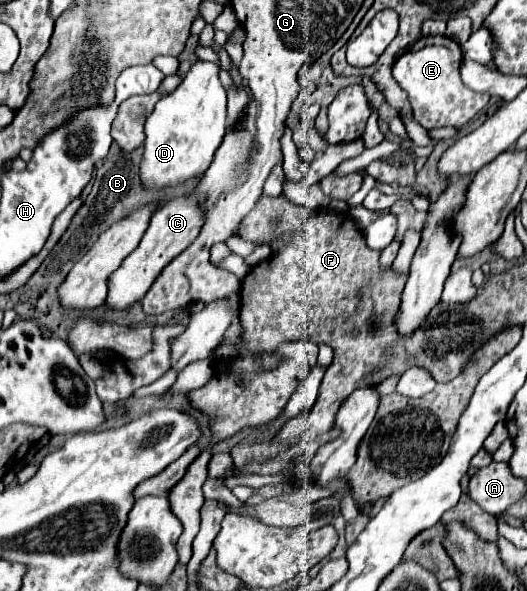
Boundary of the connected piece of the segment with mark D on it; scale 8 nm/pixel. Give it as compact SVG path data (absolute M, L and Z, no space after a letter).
M194 62L180 86L160 98L154 112L146 120L144 158L140 166L142 184L174 186L202 174L220 140L226 134L226 90L220 84L220 68L216 62Z

